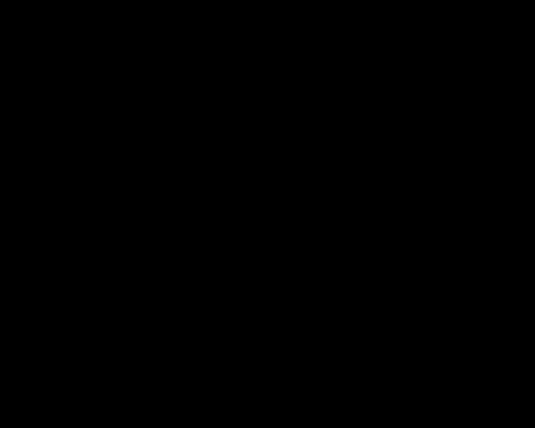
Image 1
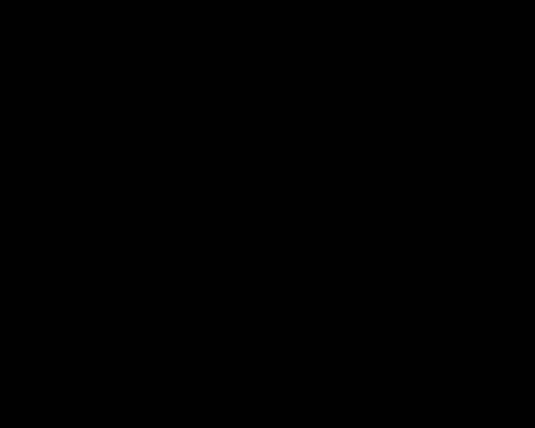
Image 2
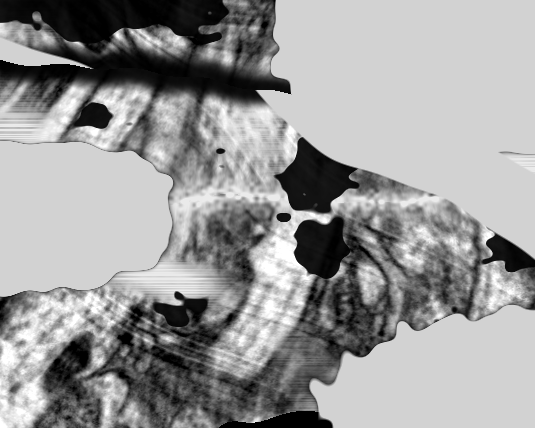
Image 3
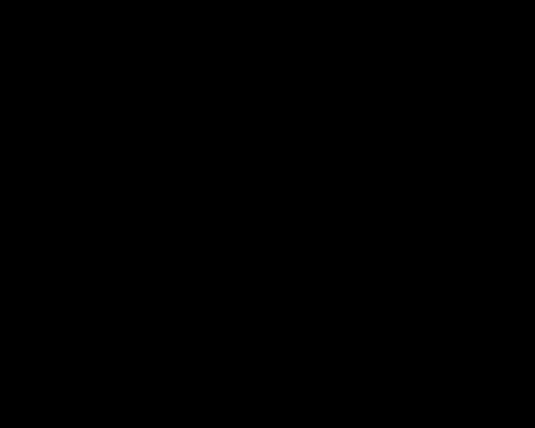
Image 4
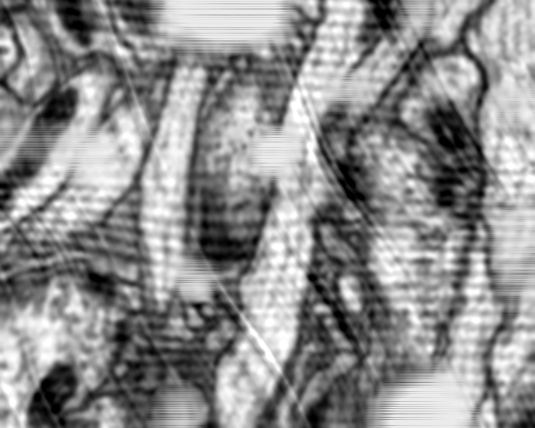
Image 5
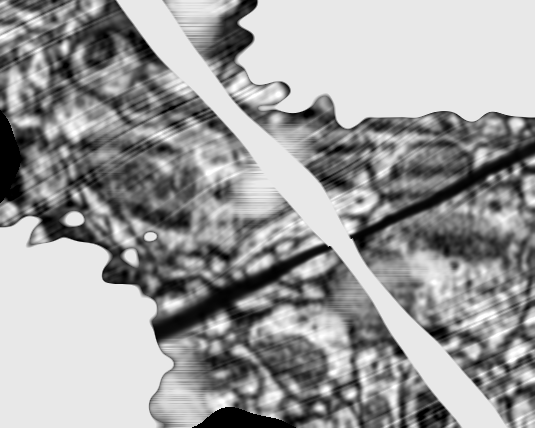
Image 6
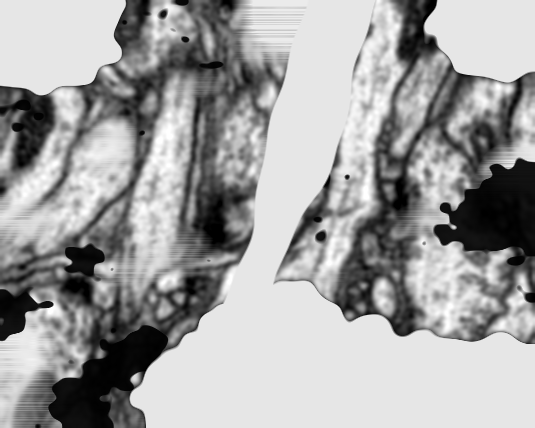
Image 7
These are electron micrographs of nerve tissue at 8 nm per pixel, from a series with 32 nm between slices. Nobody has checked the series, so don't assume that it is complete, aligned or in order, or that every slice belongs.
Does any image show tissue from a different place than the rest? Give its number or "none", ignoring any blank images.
6

